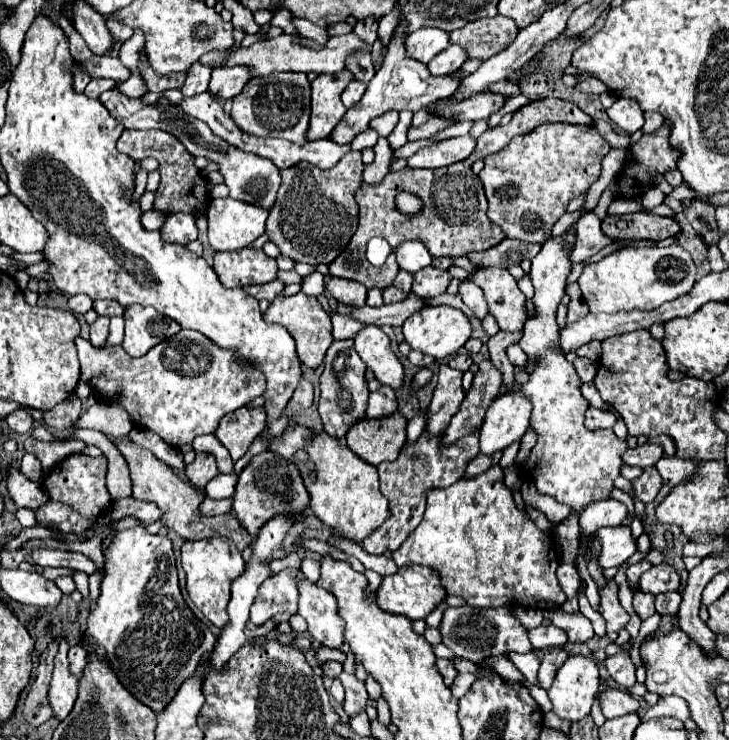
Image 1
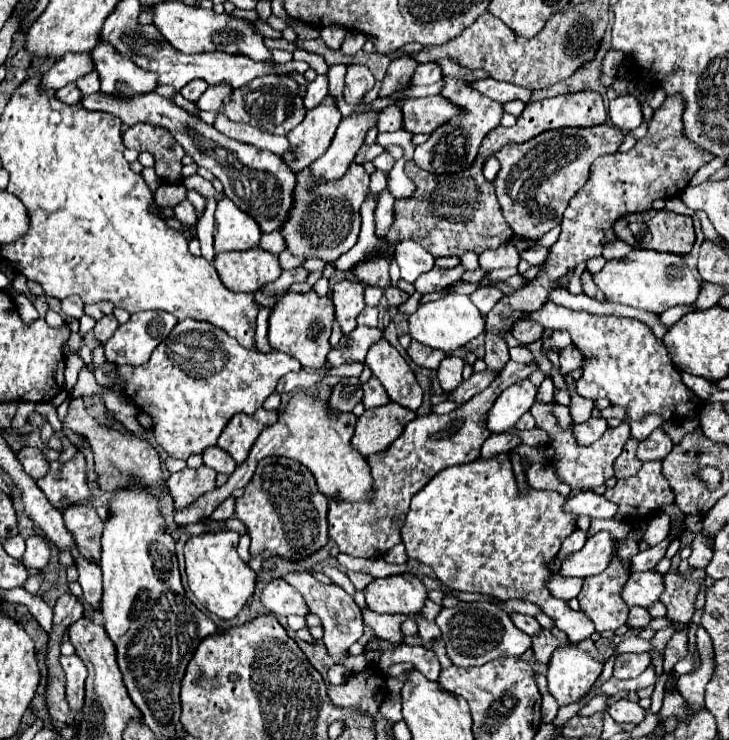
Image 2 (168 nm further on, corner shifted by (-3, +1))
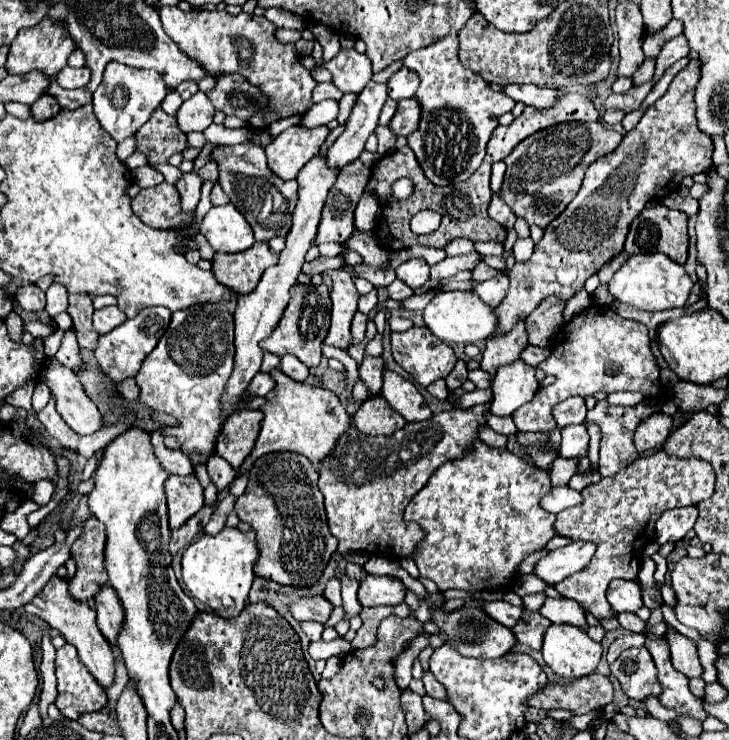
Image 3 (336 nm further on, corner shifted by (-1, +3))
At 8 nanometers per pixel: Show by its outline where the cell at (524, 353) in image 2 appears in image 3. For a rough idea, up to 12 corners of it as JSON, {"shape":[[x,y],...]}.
{"shape":[[590,306],[538,364],[556,382],[514,412],[518,432],[558,428],[570,396],[664,386],[644,324]]}

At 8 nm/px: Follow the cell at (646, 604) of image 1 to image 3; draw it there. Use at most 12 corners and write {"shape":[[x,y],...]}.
{"shape":[[632,612],[616,616],[622,628],[630,632],[646,630],[646,624]]}

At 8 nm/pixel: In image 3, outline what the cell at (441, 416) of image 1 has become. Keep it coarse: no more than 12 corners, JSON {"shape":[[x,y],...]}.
{"shape":[[524,320],[490,338],[480,368],[494,376],[524,350]]}

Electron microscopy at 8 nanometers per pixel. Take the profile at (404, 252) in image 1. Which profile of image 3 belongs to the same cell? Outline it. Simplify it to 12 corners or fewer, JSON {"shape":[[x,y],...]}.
{"shape":[[424,258],[396,268],[396,278],[416,290],[428,282]]}

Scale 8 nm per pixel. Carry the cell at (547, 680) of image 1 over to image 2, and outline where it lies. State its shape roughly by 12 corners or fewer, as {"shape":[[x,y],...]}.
{"shape":[[542,628],[532,636],[534,658],[548,664],[556,646],[568,636],[556,628]]}

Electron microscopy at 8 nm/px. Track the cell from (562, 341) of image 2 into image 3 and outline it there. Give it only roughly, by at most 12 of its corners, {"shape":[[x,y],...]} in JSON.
{"shape":[[522,358],[498,368],[490,412],[512,416],[536,396],[534,368]]}

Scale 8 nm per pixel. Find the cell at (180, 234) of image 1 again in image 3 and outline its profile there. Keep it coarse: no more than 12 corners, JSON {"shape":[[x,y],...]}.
{"shape":[[188,172],[176,184],[180,206],[192,212],[200,202],[202,180]]}

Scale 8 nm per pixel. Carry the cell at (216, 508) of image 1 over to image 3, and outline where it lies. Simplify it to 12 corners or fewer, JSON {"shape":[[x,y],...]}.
{"shape":[[232,494],[216,506],[206,534],[218,534],[224,528],[228,514],[234,510]]}

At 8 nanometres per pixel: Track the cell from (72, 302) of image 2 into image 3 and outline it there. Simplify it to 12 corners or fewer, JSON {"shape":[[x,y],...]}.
{"shape":[[54,284],[46,292],[46,312],[56,316],[66,312],[66,288]]}

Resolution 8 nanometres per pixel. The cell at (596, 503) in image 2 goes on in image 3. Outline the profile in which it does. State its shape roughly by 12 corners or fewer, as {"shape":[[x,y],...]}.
{"shape":[[570,486],[554,488],[542,498],[546,512],[562,512],[582,504]]}

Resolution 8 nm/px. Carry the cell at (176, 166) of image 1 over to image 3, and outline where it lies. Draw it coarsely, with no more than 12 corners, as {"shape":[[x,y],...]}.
{"shape":[[156,108],[134,134],[150,166],[188,146],[176,118]]}

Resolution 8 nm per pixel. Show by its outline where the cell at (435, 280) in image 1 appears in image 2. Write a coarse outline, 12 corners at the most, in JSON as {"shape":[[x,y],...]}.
{"shape":[[438,268],[414,282],[416,290],[440,292],[458,282],[466,268]]}

